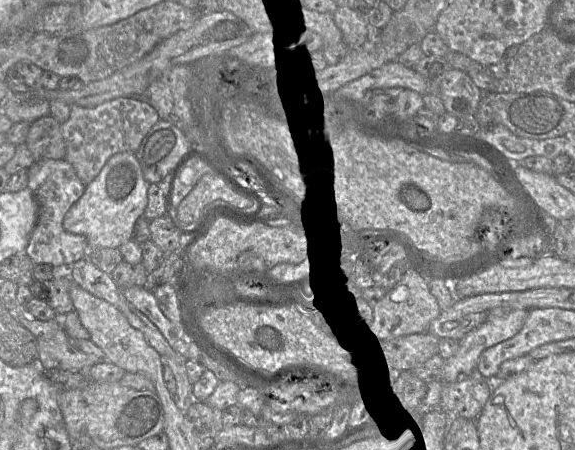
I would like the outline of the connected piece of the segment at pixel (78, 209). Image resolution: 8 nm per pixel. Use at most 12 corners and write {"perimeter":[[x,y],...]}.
{"perimeter":[[134,152],[111,156],[65,214],[88,250],[119,248],[148,204]]}

